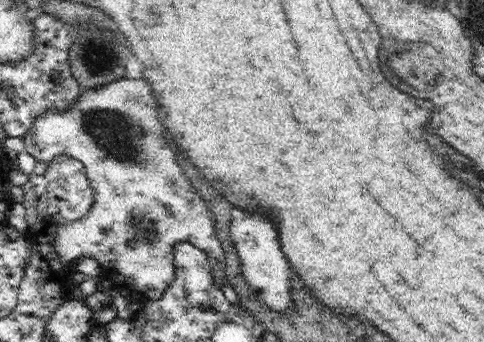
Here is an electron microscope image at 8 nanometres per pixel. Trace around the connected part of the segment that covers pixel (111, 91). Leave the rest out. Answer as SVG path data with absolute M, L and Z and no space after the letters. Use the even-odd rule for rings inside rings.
M123 77L103 87L83 91L65 113L55 109L45 111L22 137L25 151L37 162L48 165L57 155L67 154L84 165L94 191L93 205L85 217L67 225L57 225L55 250L59 260L65 264L81 255L97 259L103 269L99 277L111 278L113 287L129 301L157 301L165 293L176 276L173 248L177 242L189 242L203 250L209 258L213 282L219 288L223 284L227 285L226 257L222 241L216 232L214 213L187 179L182 165L177 161L176 153L162 137L165 127L159 121L157 109L152 87L145 78ZM141 220L151 224L145 237L138 235L138 223Z

